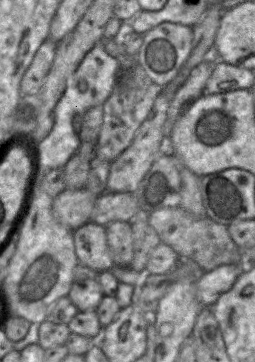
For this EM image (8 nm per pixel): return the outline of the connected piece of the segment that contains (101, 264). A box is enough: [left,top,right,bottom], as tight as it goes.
[73,221,114,272]

